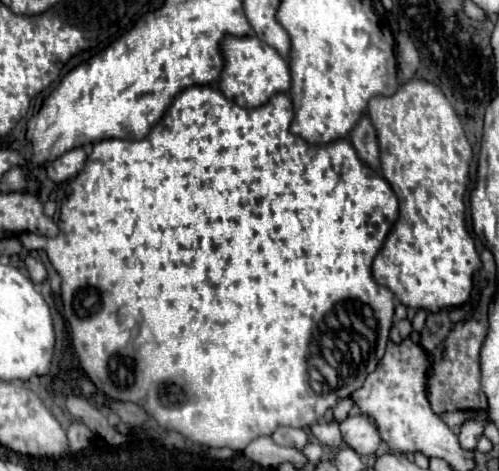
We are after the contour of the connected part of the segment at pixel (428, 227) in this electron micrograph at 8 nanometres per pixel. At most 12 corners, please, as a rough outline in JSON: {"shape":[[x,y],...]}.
{"shape":[[423,80],[373,98],[399,220],[373,280],[459,308],[481,268],[465,224],[473,150]]}

